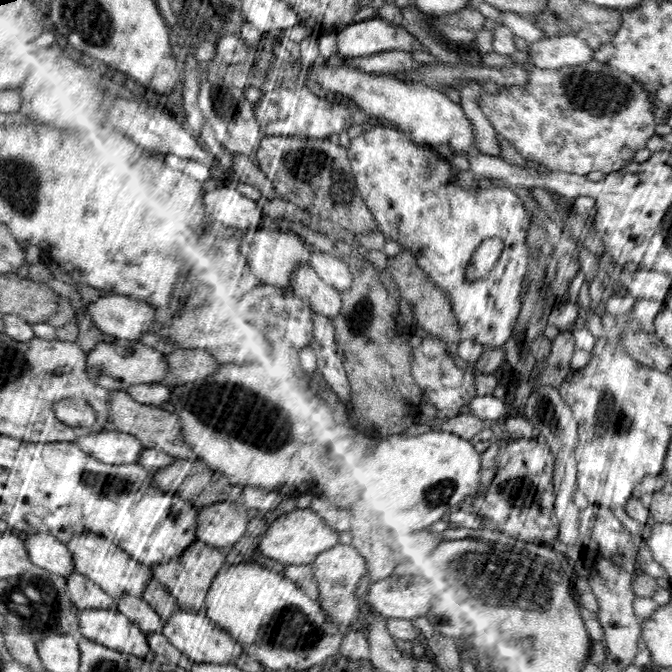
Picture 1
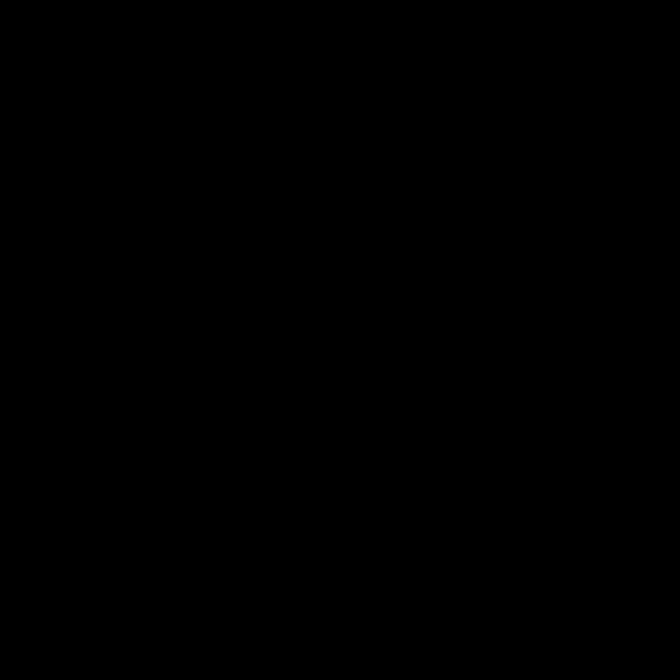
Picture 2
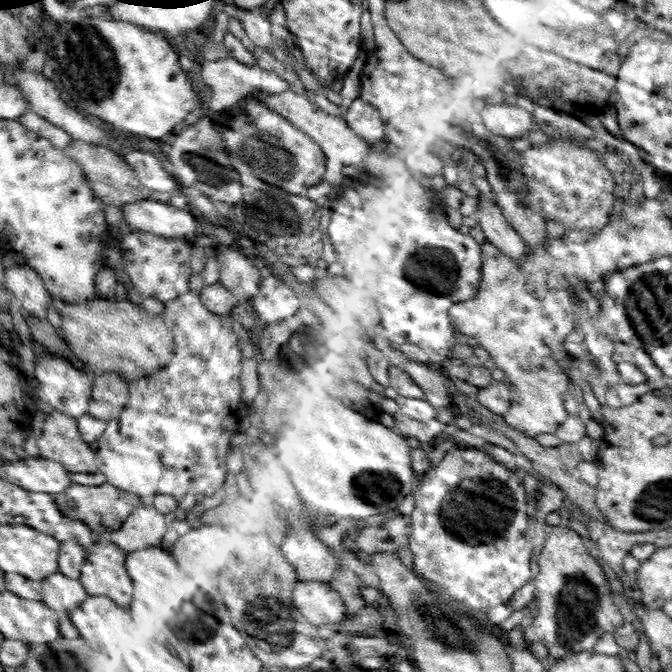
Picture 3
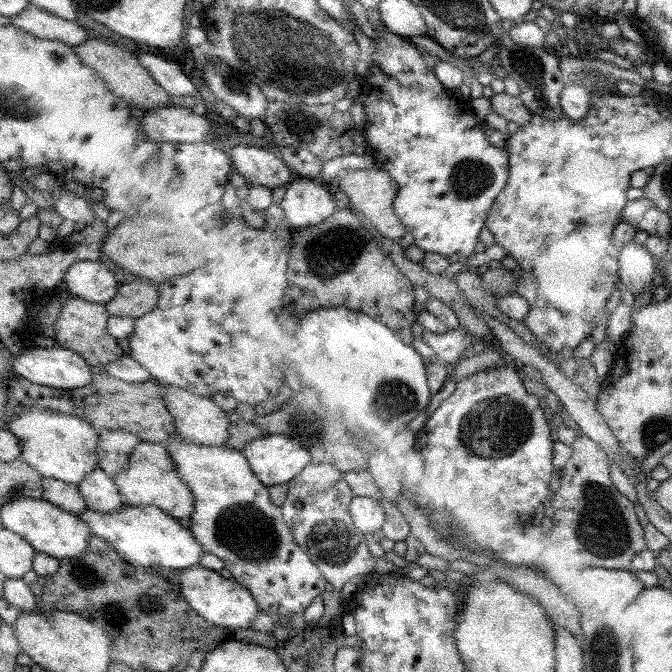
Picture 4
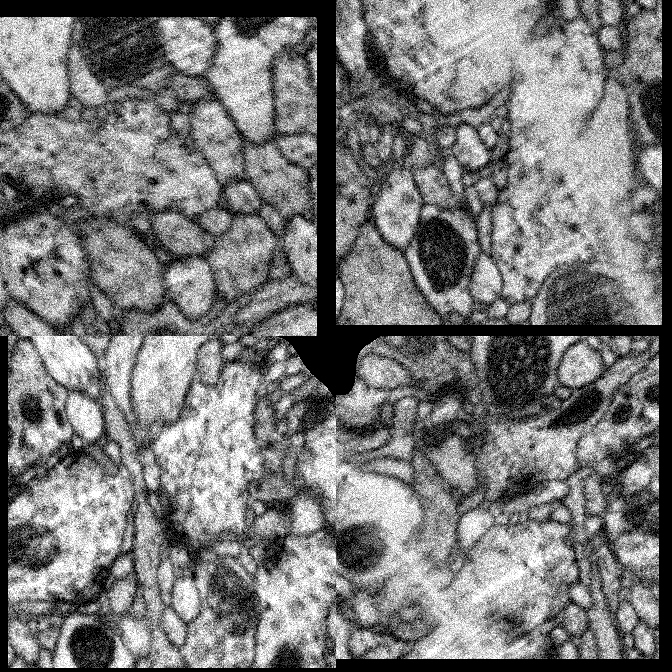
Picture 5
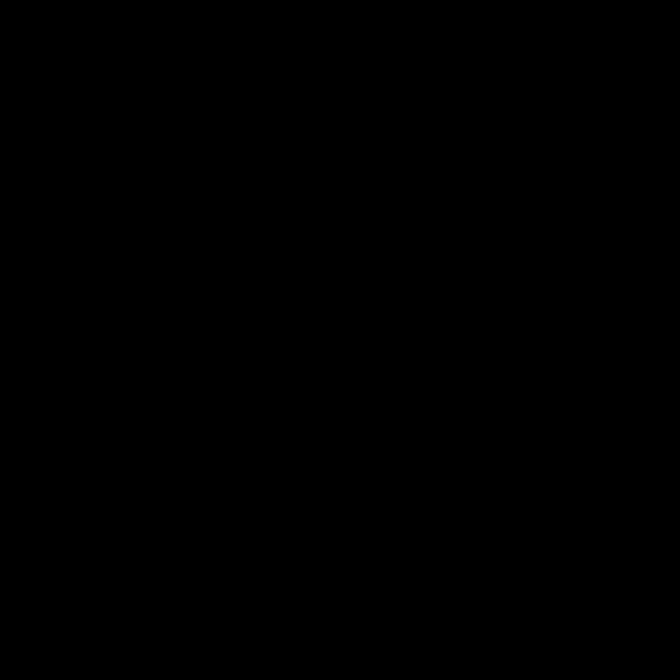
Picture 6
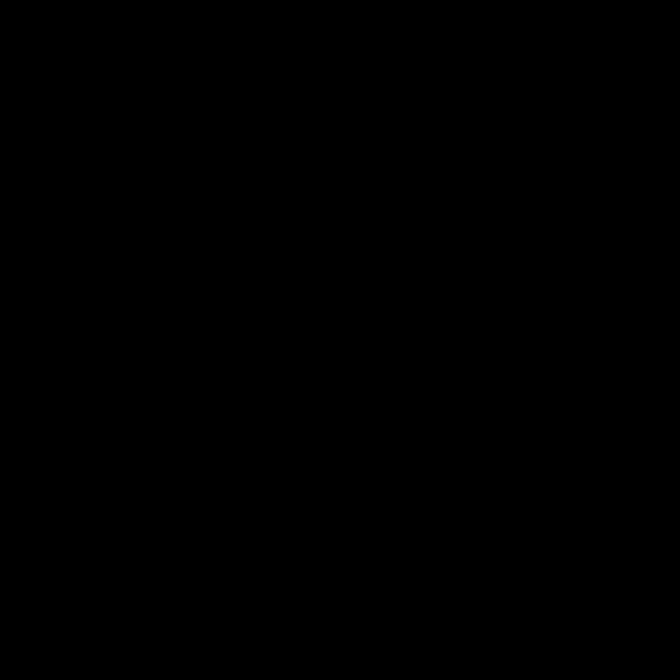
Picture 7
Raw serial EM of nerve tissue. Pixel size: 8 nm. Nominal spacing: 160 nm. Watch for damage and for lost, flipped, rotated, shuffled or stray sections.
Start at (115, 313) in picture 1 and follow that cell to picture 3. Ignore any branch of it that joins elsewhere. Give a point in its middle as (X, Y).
(26, 286)

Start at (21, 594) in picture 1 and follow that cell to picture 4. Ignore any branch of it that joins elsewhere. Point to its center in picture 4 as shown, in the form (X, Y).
(9, 479)

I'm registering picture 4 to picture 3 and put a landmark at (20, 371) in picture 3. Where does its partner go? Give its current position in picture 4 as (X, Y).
(63, 275)

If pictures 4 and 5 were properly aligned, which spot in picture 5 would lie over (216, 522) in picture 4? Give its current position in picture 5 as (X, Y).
(274, 25)

